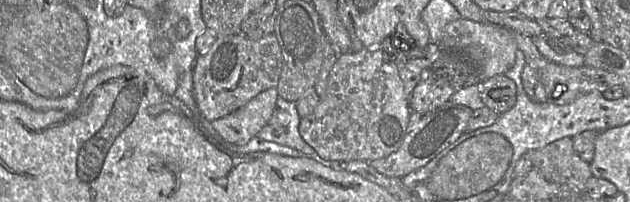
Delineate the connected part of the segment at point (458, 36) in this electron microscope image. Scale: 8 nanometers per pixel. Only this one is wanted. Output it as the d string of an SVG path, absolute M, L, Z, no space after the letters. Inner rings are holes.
M460 18L446 25L440 41L440 50L457 50L470 56L477 63L479 81L483 82L496 75L503 75L511 69L515 63L518 47L513 31L508 28Z

